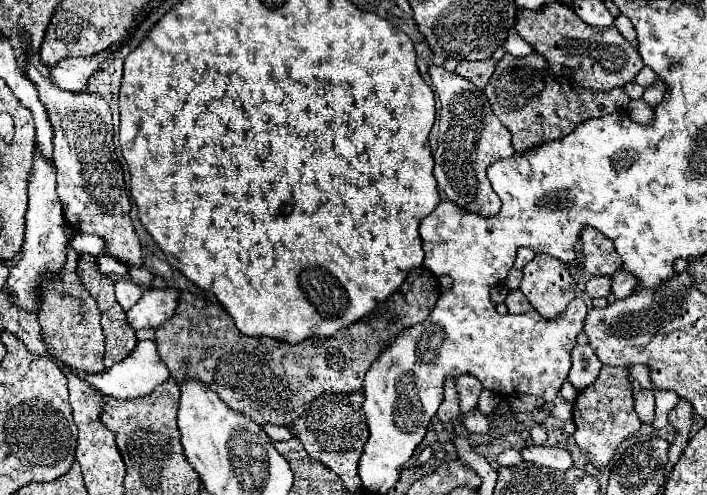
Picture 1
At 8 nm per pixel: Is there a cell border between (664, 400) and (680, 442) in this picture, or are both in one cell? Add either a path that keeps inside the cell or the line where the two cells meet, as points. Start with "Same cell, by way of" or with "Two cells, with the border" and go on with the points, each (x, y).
Two cells, with the border (668, 425), (668, 414), (671, 412), (671, 409), (674, 409), (677, 406), (678, 400), (681, 400), (682, 398)

